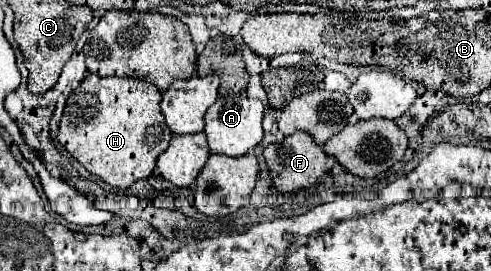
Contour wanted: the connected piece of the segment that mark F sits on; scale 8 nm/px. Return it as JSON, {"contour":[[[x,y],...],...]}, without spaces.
{"contour":[[[297,130],[295,134],[287,136],[283,142],[267,146],[263,150],[263,156],[267,160],[273,184],[281,192],[299,192],[303,188],[309,188],[317,178],[327,174],[333,168],[333,164],[337,162],[333,156],[327,156],[323,152],[323,148],[317,142],[313,142],[311,134],[305,132],[305,130]]]}

